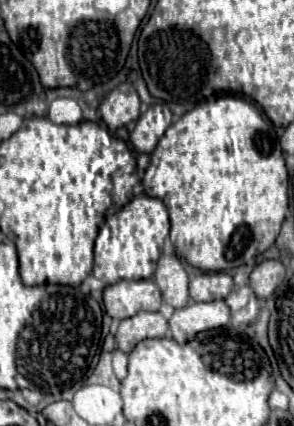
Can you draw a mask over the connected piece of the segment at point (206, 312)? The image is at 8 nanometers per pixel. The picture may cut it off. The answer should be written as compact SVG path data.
M210 301L210 303L190 303L182 309L176 309L174 315L168 319L170 335L178 343L192 341L192 337L200 331L216 329L226 325L230 319L230 309L224 301Z

